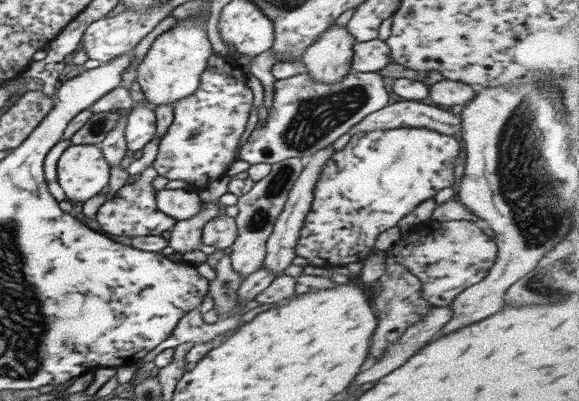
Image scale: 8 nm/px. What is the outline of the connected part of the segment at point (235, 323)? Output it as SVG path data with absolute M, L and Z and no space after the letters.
M197 308L191 309L186 315L183 315L174 326L172 333L162 343L158 343L148 353L138 359L137 362L131 366L136 370L144 362L152 361L153 358L166 348L173 348L181 343L206 343L213 339L213 337L220 336L229 329L234 329L239 326L242 321L240 316L246 312L247 308L243 308L241 313L233 315L225 319L218 319L212 324L205 324L202 321L201 313Z

